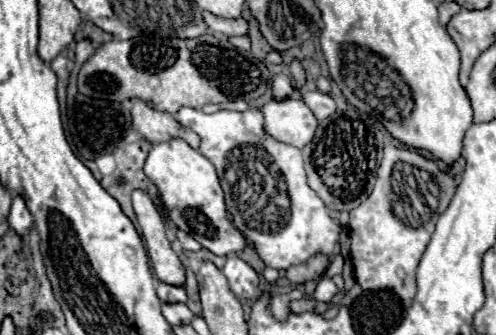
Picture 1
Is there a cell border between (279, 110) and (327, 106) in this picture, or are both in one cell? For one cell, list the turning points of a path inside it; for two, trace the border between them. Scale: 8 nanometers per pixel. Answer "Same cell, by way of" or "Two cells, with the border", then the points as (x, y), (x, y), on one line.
Two cells, with the border (300, 96), (304, 100), (304, 103), (308, 105), (308, 107), (314, 112), (314, 115), (319, 119), (319, 121)

